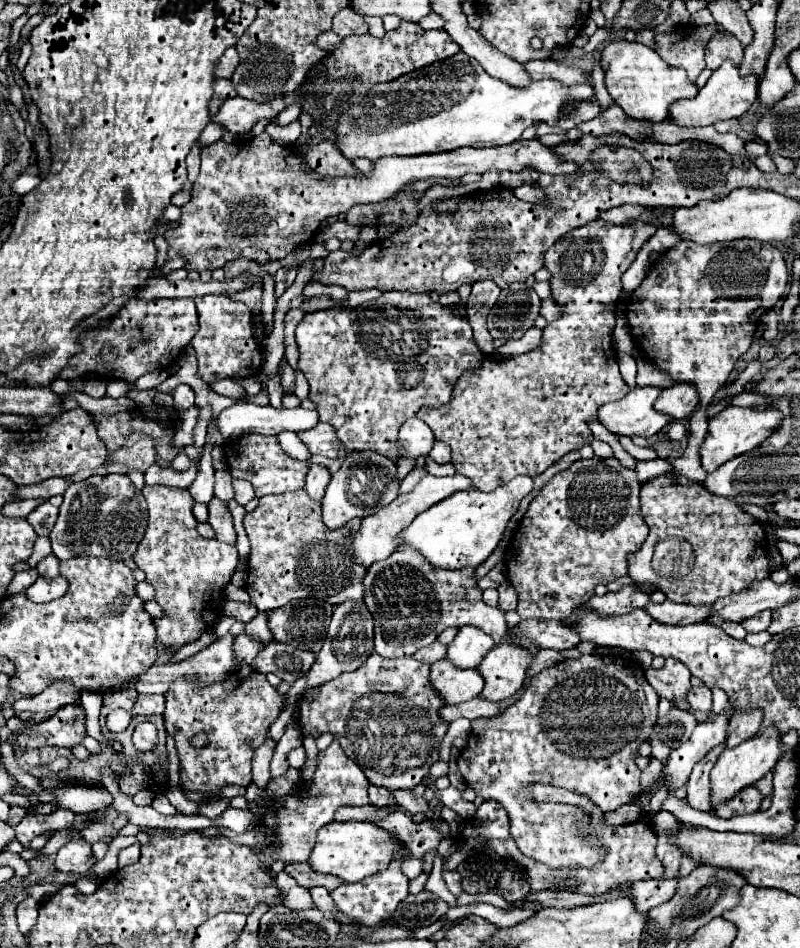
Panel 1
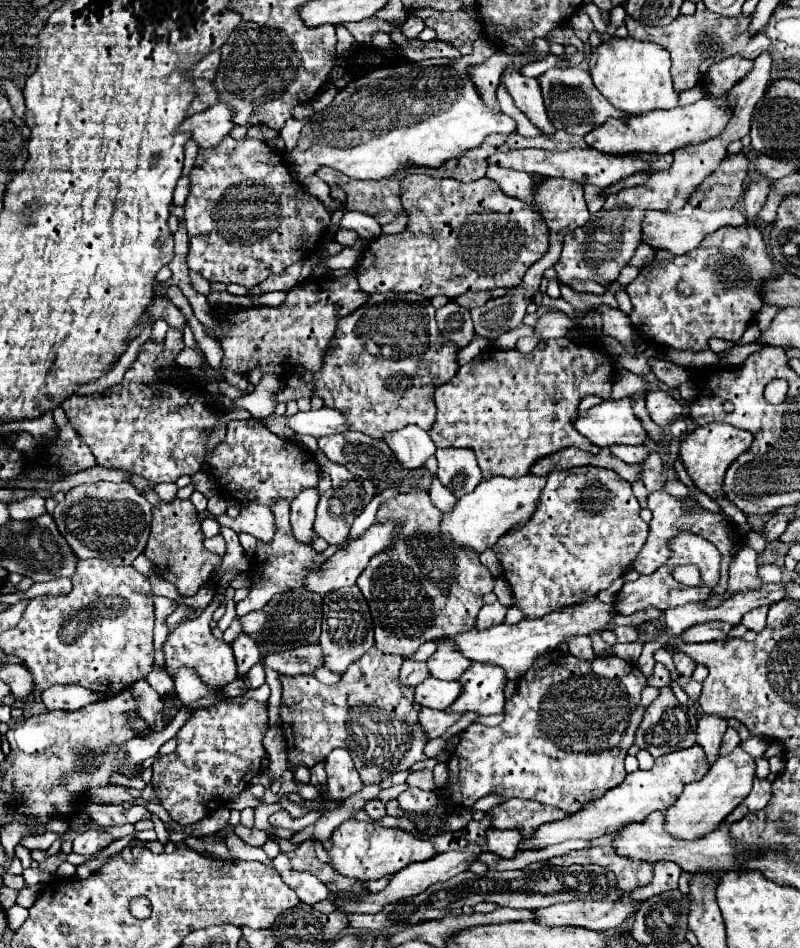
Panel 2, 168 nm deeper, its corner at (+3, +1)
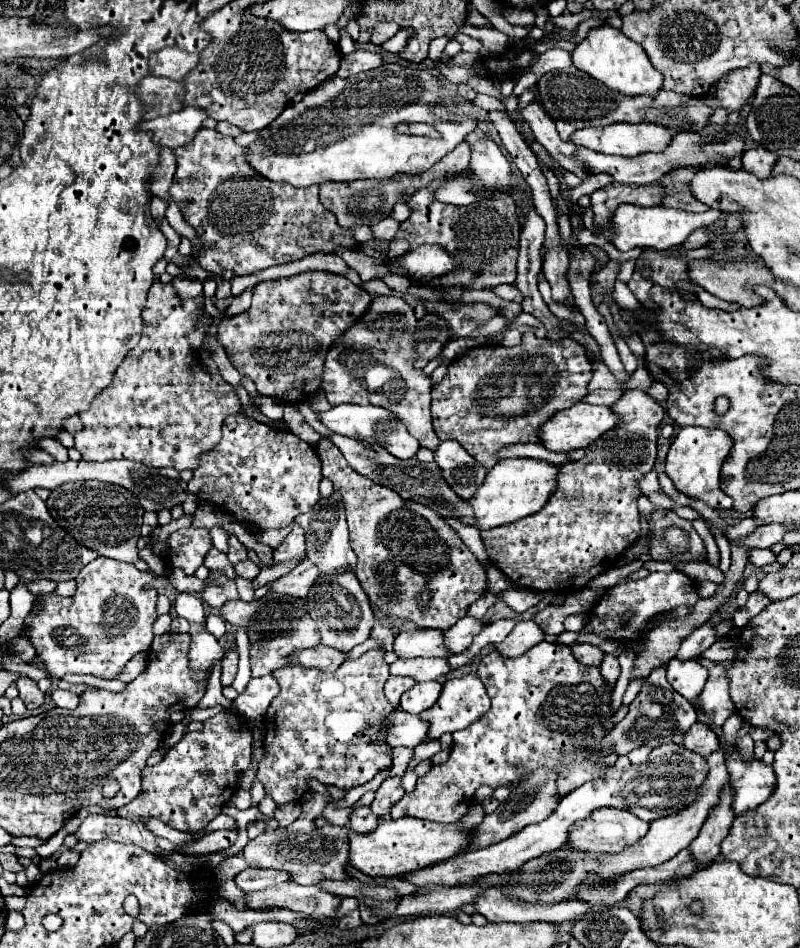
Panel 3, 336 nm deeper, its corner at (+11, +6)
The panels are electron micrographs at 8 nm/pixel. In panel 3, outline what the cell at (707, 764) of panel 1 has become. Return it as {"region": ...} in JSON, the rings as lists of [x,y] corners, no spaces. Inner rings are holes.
{"region":[[[702,659],[700,663],[708,669],[708,681],[704,685],[704,691],[700,693],[700,703],[696,705],[706,713],[706,717],[714,725],[722,725],[734,713],[734,703],[728,695],[728,677],[726,677],[726,669],[730,667],[732,661],[714,663]]]}

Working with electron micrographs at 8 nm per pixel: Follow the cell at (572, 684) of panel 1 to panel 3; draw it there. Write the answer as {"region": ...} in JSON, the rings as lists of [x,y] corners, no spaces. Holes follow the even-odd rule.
{"region":[[[542,641],[542,643],[534,645],[530,651],[526,651],[524,655],[520,655],[520,657],[516,657],[516,659],[502,659],[496,651],[490,653],[490,655],[486,655],[486,657],[482,657],[476,675],[478,675],[478,679],[486,685],[486,691],[488,691],[490,701],[492,701],[492,707],[490,707],[478,721],[474,721],[470,727],[452,733],[454,745],[452,745],[452,753],[450,753],[450,757],[448,757],[448,761],[446,761],[444,765],[432,767],[424,777],[418,777],[416,789],[414,789],[412,793],[406,793],[406,795],[392,807],[392,811],[390,811],[390,817],[392,817],[392,819],[400,819],[400,817],[406,815],[406,817],[428,819],[428,821],[436,821],[436,823],[456,823],[456,821],[460,821],[462,816],[467,813],[468,807],[473,802],[474,793],[476,793],[476,789],[478,789],[480,785],[490,785],[490,787],[504,787],[504,785],[510,785],[510,783],[518,785],[530,771],[534,771],[534,769],[538,769],[538,767],[556,769],[556,771],[560,773],[560,779],[562,779],[562,785],[558,785],[560,795],[566,795],[566,793],[570,793],[570,789],[580,787],[580,785],[582,785],[582,779],[584,779],[584,771],[586,771],[586,781],[592,781],[592,779],[596,779],[596,777],[600,777],[600,775],[606,773],[606,769],[602,769],[602,771],[598,769],[598,761],[604,759],[602,755],[598,755],[598,747],[600,747],[602,737],[610,731],[610,719],[612,719],[612,715],[610,715],[610,691],[608,691],[608,685],[604,683],[604,679],[602,679],[598,667],[586,667],[586,665],[578,663],[576,659],[572,659],[572,649],[566,647],[566,645]]]}

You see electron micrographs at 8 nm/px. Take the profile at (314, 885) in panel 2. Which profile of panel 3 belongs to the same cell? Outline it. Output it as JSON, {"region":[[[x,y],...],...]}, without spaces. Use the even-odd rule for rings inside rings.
{"region":[[[246,869],[238,873],[234,881],[242,891],[262,891],[264,887],[290,881],[290,875],[284,871],[274,871],[274,869]]]}

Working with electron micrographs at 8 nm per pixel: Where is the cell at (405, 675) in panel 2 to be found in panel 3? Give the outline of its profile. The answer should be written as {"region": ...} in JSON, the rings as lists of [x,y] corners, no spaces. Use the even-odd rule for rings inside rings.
{"region":[[[390,677],[386,681],[386,687],[384,687],[384,693],[386,693],[386,699],[398,709],[398,703],[400,703],[400,697],[404,691],[408,691],[410,687],[414,687],[416,681],[410,679],[410,677]]]}

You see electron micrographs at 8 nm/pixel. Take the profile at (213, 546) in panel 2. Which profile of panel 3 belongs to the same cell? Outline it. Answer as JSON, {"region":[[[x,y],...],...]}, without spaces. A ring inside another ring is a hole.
{"region":[[[210,549],[210,553],[206,555],[204,565],[206,565],[210,571],[222,569],[222,571],[226,571],[226,573],[228,573],[228,577],[230,577],[230,579],[234,579],[234,575],[232,575],[234,571],[232,571],[232,565],[228,563],[228,557],[226,557],[224,553],[220,553],[218,549]]]}

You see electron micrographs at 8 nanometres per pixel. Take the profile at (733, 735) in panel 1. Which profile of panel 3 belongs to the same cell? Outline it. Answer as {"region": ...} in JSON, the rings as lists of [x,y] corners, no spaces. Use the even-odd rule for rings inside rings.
{"region":[[[696,721],[688,729],[688,735],[684,735],[684,743],[682,745],[686,749],[690,749],[690,751],[700,753],[702,757],[708,757],[710,753],[714,753],[720,747],[716,733],[710,727],[706,727],[704,723],[700,723],[700,721]]]}

